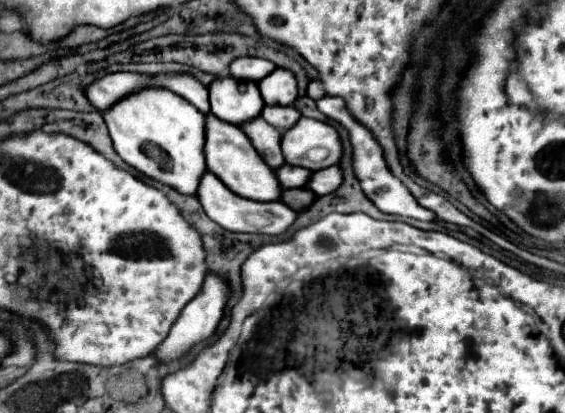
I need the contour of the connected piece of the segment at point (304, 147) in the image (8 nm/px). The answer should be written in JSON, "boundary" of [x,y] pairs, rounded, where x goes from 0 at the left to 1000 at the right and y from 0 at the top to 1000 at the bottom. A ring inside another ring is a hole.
{"boundary":[[[533,283],[515,317],[497,332],[497,361],[512,400],[565,414],[586,400],[600,400],[607,380],[607,351],[589,303]]]}

